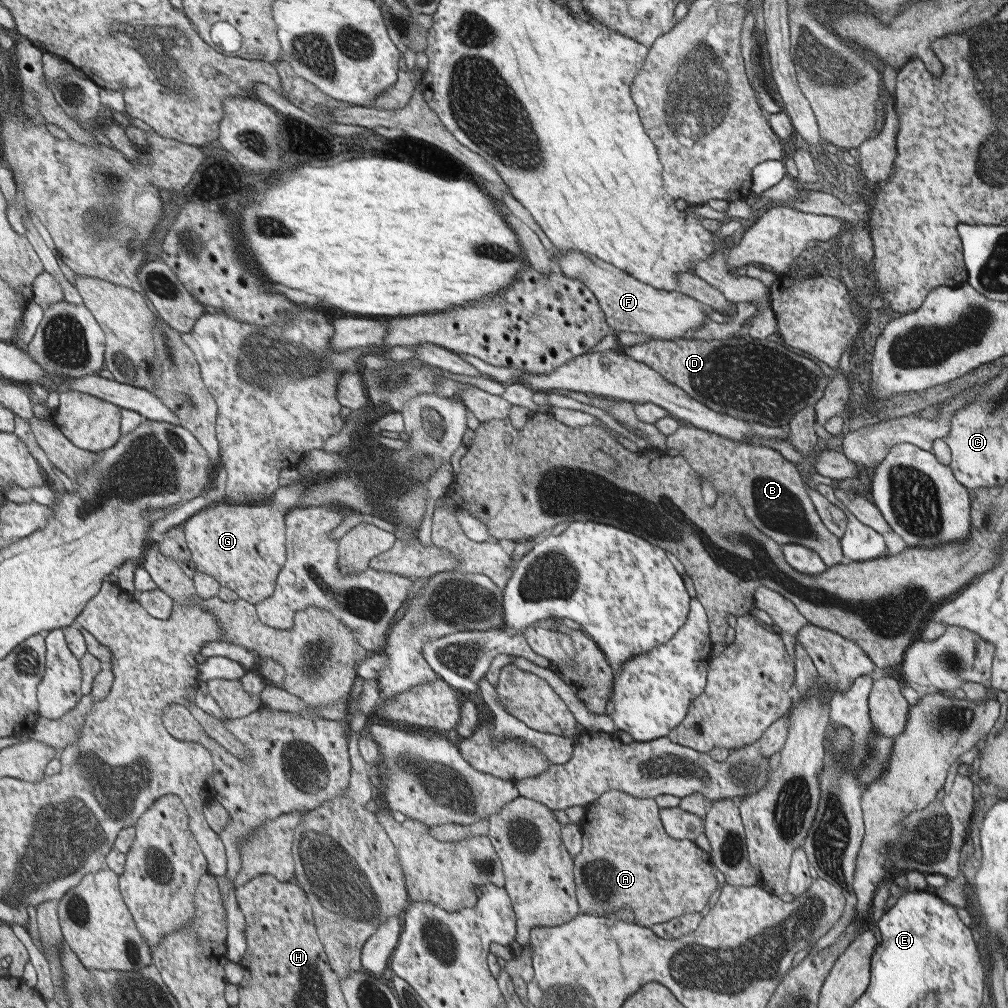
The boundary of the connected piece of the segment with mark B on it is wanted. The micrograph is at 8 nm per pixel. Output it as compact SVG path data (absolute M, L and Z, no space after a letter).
M680 427L667 437L667 451L680 451L697 473L720 494L734 494L738 504L753 526L777 544L800 544L814 550L828 567L846 561L842 540L832 534L822 523L808 492L800 478L800 472L792 461L772 447L738 442L716 433L692 427Z

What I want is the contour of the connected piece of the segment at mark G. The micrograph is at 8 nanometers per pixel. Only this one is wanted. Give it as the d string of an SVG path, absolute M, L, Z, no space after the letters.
M227 501L210 505L186 522L187 541L198 571L214 575L255 605L268 600L279 588L280 573L288 563L287 515L274 522L252 520L252 504Z

